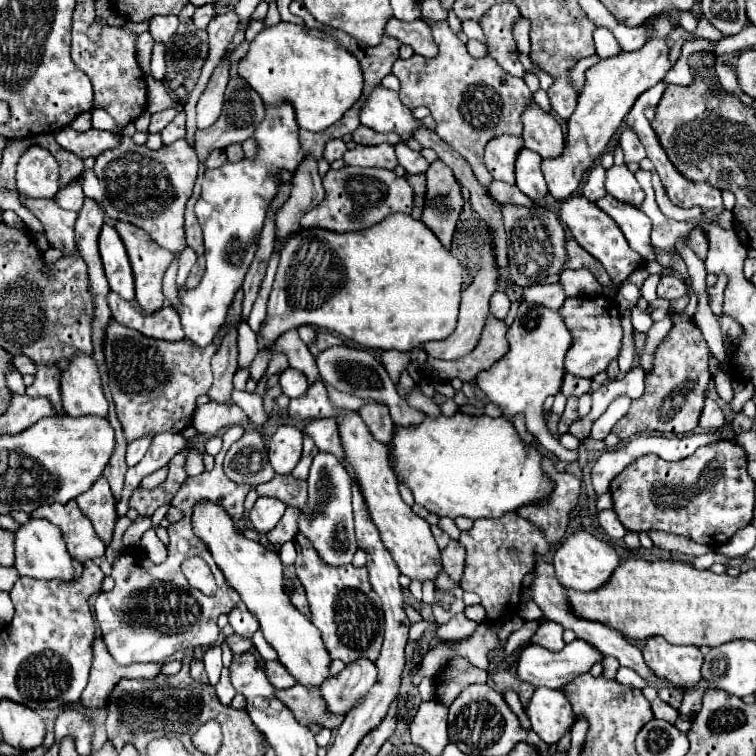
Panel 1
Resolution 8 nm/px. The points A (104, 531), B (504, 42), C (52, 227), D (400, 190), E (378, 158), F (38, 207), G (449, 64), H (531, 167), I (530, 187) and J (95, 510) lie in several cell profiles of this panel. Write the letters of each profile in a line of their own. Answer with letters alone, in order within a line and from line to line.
A J
B
C F
D
E
G
H I

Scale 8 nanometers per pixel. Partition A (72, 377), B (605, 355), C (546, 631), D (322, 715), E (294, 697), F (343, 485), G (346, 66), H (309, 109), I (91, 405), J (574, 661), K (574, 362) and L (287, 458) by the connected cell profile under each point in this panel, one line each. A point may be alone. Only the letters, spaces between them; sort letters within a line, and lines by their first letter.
A I
B K
C
D E
F
G H
J
L

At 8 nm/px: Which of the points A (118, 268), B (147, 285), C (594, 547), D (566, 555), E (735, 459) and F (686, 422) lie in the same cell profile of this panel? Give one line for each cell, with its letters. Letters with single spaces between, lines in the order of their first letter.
A
B
C D
E
F

